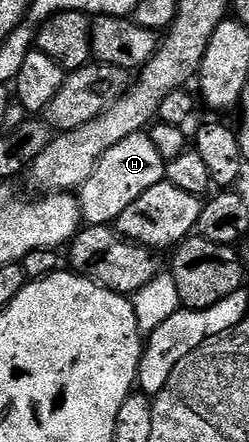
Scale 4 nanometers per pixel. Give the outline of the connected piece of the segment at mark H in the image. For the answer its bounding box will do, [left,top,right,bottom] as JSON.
[77,132,167,225]

